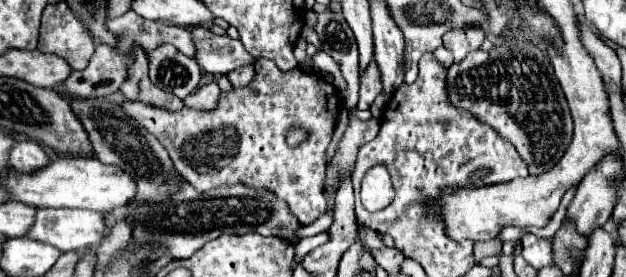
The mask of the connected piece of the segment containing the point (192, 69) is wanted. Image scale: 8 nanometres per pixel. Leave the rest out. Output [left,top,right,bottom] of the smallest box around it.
[146,46,200,100]

